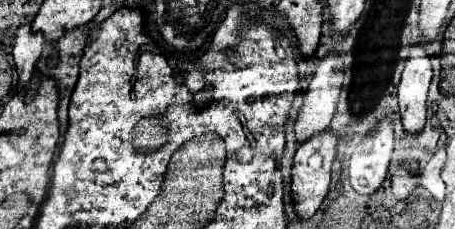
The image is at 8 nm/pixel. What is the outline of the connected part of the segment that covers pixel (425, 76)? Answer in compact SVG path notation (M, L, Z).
M411 44L409 58L399 82L399 106L403 128L411 134L421 132L425 126L425 100L431 82L431 60L425 54L425 44Z

